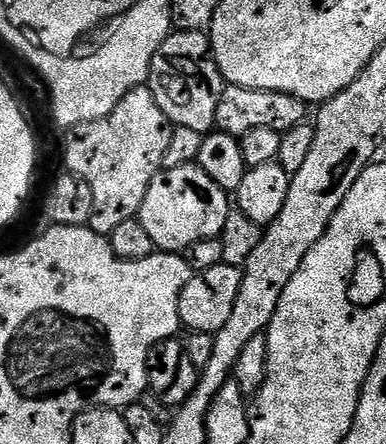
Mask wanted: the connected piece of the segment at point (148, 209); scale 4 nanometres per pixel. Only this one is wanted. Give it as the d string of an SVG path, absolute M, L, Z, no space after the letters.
M196 164L179 166L175 170L162 170L151 182L139 218L151 237L154 249L163 252L184 253L184 248L200 240L220 237L223 222L231 211L230 197Z

